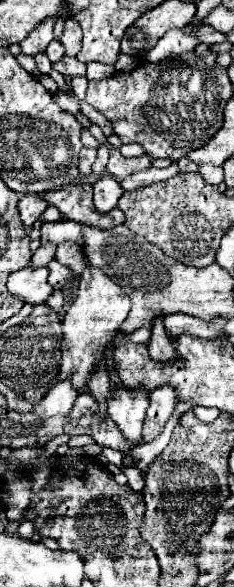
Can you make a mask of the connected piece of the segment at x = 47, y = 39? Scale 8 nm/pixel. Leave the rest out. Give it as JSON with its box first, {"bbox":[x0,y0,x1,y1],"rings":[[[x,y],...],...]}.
{"bbox":[20,18,56,56],"rings":[[[48,18],[46,22],[42,22],[42,26],[38,26],[34,32],[30,32],[30,36],[20,42],[22,54],[36,56],[38,52],[44,52],[46,46],[54,40],[54,36],[52,36],[54,22],[56,22],[56,18]]]}

